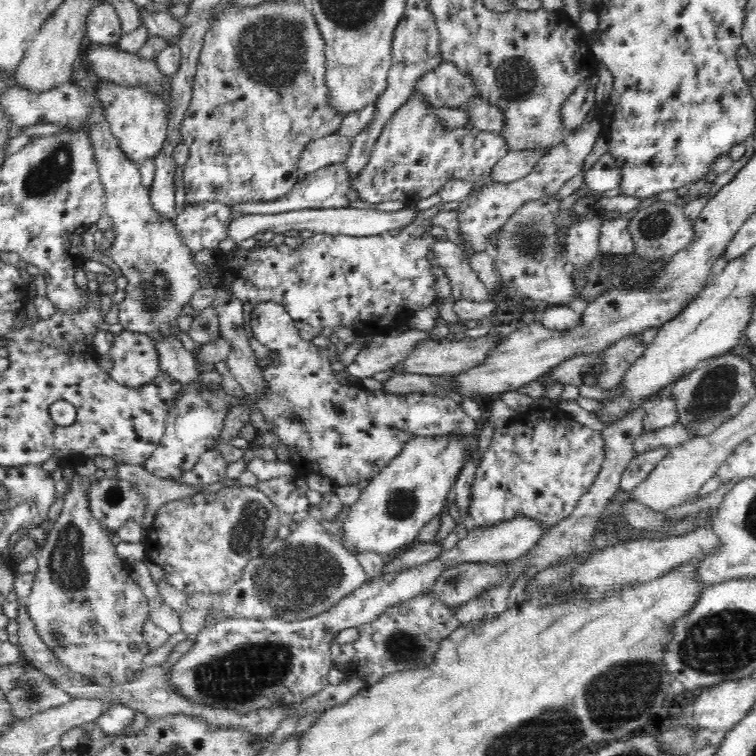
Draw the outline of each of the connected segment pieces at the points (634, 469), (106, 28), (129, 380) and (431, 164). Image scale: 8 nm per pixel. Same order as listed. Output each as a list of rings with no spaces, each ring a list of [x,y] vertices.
[[[662,447],[634,455],[622,473],[620,488],[628,492],[634,490],[634,487],[638,486],[652,472],[653,468],[656,468],[656,465],[668,452],[668,447]]]
[[[96,3],[86,18],[86,36],[95,45],[116,46],[122,36],[120,19],[110,3]]]
[[[126,329],[113,337],[109,351],[114,360],[111,377],[128,388],[152,384],[161,372],[152,337]]]
[[[411,94],[407,102],[386,121],[374,145],[368,166],[351,182],[353,195],[371,204],[400,200],[405,206],[413,206],[418,200],[436,194],[450,180],[466,179],[472,183],[484,180],[484,184],[490,182],[495,162],[508,152],[503,136],[492,129],[480,130],[472,126],[448,128],[440,124],[428,108],[429,105],[421,96]]]

